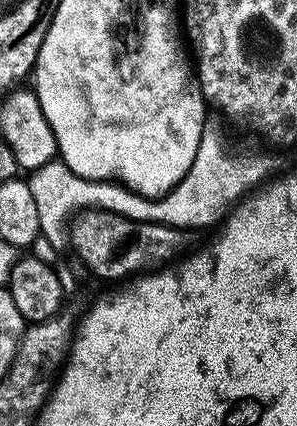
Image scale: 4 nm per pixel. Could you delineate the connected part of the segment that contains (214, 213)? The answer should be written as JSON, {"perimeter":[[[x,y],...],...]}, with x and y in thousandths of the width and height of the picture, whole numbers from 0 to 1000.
{"perimeter":[[[182,373],[145,392],[108,399],[91,423],[104,439],[104,458],[118,458],[118,486],[131,495],[138,556],[178,575],[212,577],[226,566],[219,500],[239,498],[246,488],[269,495],[290,486],[323,486],[434,509],[444,519],[508,519],[636,542],[646,528],[704,528],[717,516],[727,521],[805,462],[805,453],[593,453],[586,444],[539,467],[471,462],[404,430],[300,425],[290,415],[253,411],[202,373]]]}

